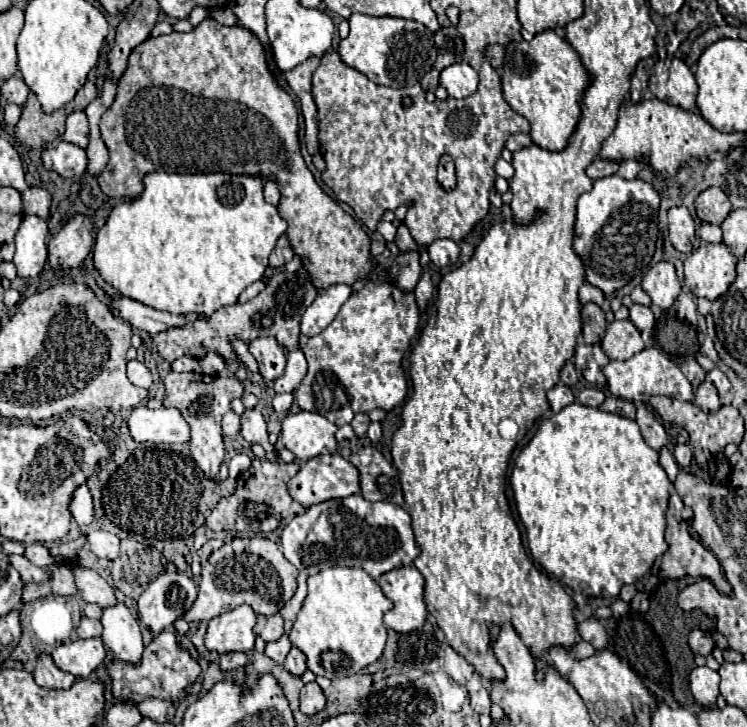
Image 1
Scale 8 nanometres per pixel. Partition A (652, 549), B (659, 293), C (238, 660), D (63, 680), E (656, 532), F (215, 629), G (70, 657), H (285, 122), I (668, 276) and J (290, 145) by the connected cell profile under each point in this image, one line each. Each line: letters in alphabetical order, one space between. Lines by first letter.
A E
B I
C
D
F
G
H J

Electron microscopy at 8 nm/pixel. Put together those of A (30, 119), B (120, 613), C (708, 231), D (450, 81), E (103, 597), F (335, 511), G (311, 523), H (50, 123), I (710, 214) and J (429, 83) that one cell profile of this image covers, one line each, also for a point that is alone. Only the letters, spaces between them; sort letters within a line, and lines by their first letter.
A H
B
C
D
E
F G
I
J

